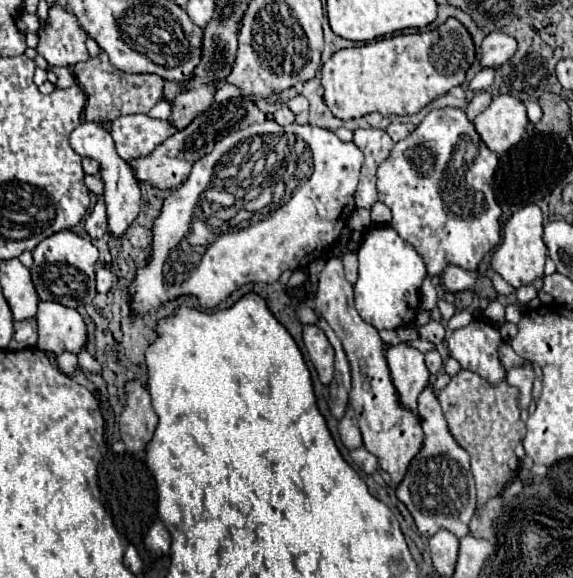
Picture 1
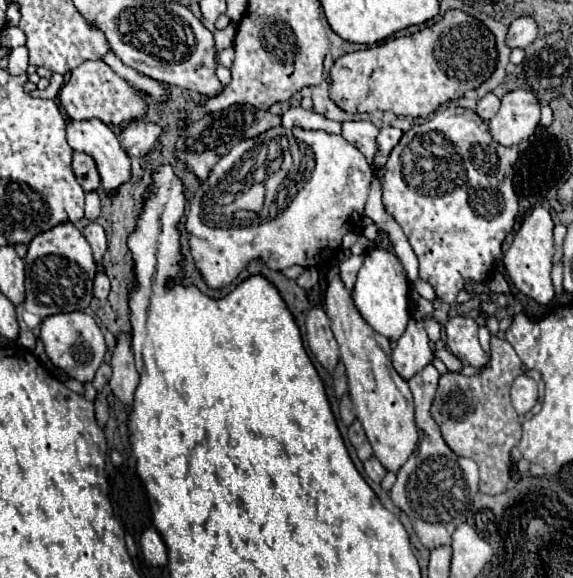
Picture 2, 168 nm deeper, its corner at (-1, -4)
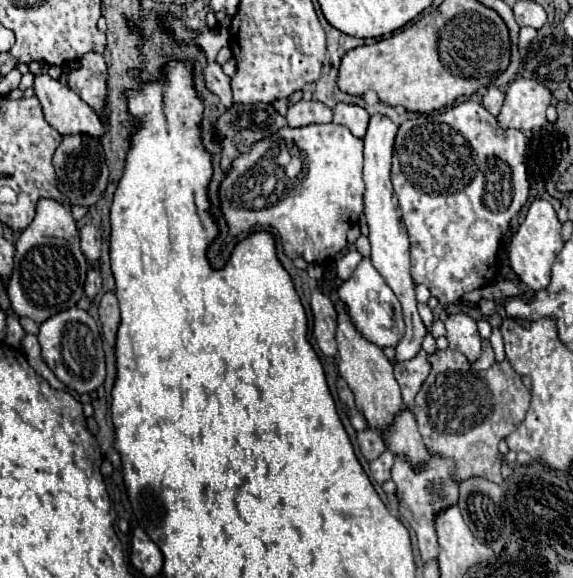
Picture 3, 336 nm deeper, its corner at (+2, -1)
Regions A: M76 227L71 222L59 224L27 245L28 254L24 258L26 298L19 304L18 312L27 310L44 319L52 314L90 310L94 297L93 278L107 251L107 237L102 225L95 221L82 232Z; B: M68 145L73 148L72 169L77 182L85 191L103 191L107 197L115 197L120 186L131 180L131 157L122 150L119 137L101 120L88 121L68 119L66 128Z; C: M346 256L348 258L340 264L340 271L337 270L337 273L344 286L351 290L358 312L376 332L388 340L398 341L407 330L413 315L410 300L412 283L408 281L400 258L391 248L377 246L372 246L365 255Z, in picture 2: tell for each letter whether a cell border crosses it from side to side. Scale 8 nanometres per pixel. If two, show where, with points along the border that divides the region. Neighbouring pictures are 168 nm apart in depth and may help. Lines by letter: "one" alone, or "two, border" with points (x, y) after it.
A: two, border (81, 232), (90, 246), (94, 260), (98, 265)
B: two, border (74, 151), (85, 152), (93, 159), (99, 175), (100, 189)
C: two, border (365, 255), (357, 271), (352, 291)

